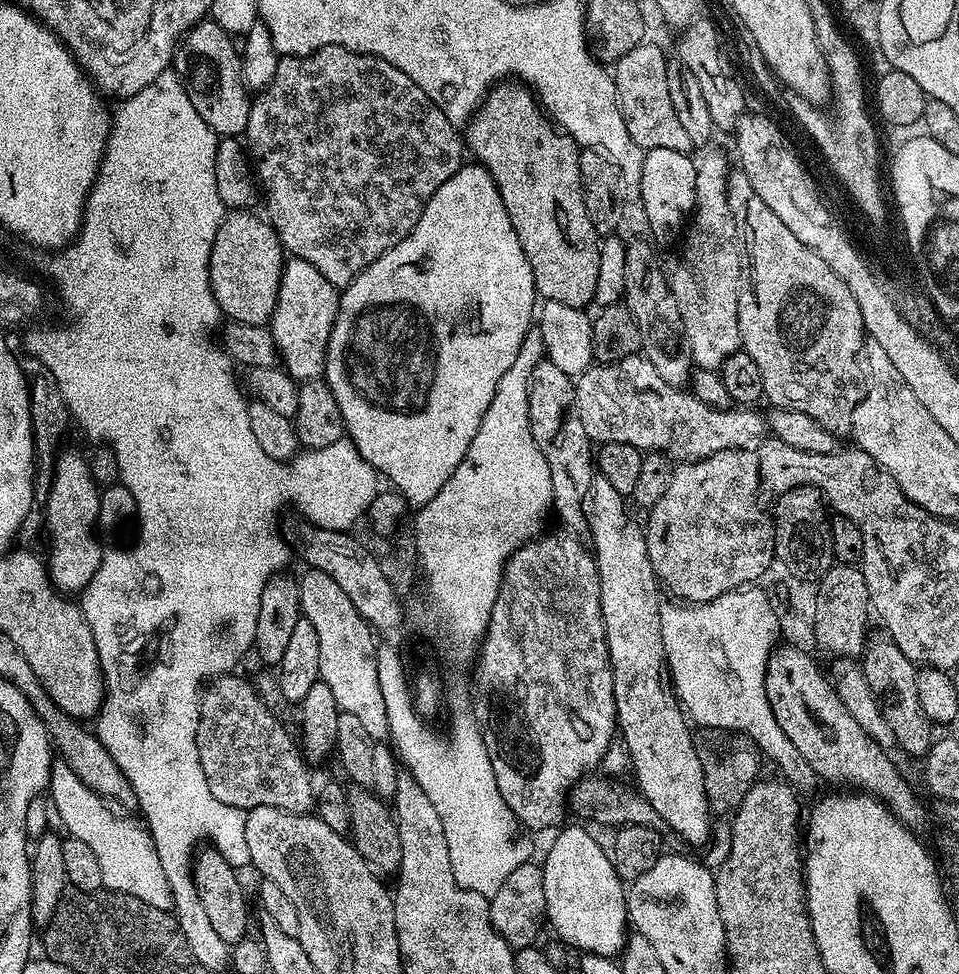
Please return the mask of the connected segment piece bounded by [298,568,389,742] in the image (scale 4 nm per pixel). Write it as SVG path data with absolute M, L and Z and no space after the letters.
M308 568L305 576L299 577L300 610L303 619L314 625L318 633L318 666L320 680L334 693L334 702L338 702L341 712L354 714L362 721L366 734L374 742L384 742L388 737L388 718L386 701L382 696L382 686L378 680L378 662L376 653L377 633L367 624L354 608L350 597L322 570Z

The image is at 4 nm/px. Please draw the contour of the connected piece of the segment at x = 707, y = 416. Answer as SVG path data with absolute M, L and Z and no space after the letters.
M643 355L626 357L615 364L593 363L575 381L578 415L582 418L583 429L591 441L597 445L610 442L626 442L641 450L655 450L667 454L673 461L687 462L701 460L710 454L718 454L727 448L750 448L765 435L766 420L756 410L737 410L735 407L711 408L692 395L691 391L681 390L662 382L658 370L650 366Z

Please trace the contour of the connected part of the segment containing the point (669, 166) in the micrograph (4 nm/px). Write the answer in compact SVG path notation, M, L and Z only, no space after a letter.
M650 148L644 153L639 207L644 207L648 228L660 240L672 240L681 235L686 221L691 217L694 202L696 160L687 152Z

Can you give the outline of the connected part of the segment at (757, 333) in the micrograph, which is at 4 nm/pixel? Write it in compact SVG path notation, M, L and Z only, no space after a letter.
M739 170L728 173L728 204L734 210L744 208L742 220L742 244L746 249L746 264L752 267L752 300L740 305L740 342L742 351L754 358L762 374L762 386L769 405L798 410L810 414L814 422L826 426L838 438L851 433L854 410L864 396L868 374L864 362L866 333L862 322L862 310L854 302L854 294L846 282L814 254L790 230L775 217L770 206L754 194L754 186L746 174Z

